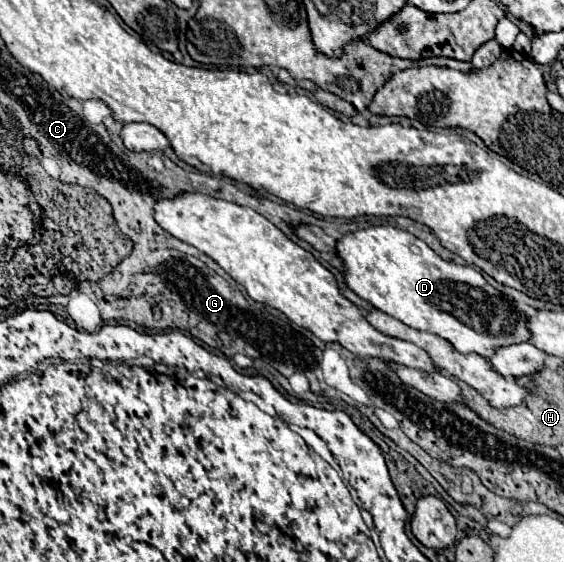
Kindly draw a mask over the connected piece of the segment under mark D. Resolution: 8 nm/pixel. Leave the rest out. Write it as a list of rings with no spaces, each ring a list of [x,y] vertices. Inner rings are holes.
[[[371,226],[345,234],[337,244],[337,256],[347,268],[345,282],[355,294],[411,328],[449,340],[463,354],[477,352],[491,358],[499,346],[529,342],[531,338],[527,314],[521,316],[479,270],[443,260],[423,240],[405,230]]]

